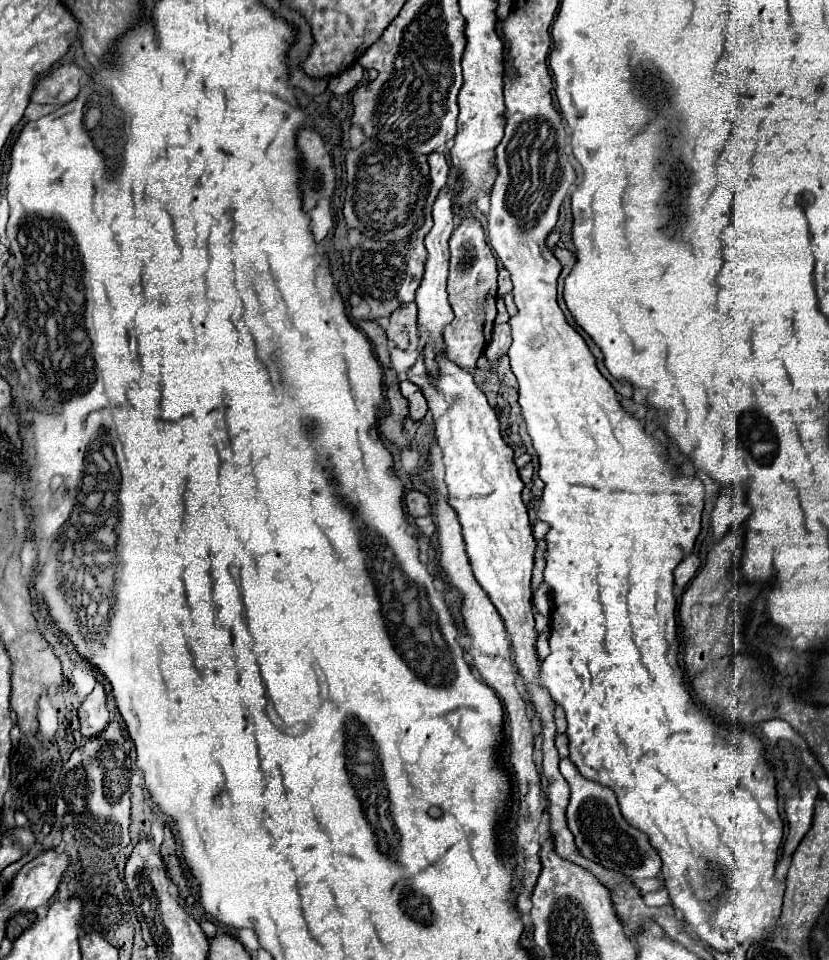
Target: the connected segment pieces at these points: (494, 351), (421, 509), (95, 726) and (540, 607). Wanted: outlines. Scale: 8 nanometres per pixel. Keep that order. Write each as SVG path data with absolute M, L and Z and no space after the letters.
M495 324L493 338L491 338L491 344L487 346L485 356L489 358L491 364L497 364L497 360L509 352L509 346L511 346L511 326Z
M411 490L411 492L405 496L405 506L407 506L407 512L409 512L413 518L431 514L431 506L429 506L427 496L421 494L421 492L417 492L417 490Z
M97 682L93 692L79 706L79 722L81 722L83 738L95 736L95 732L101 732L105 724L109 724L109 720L111 718L107 710L107 692L105 692L105 686Z
M545 582L539 584L539 588L533 594L533 606L537 608L537 612L541 612L543 616L551 616L551 590Z

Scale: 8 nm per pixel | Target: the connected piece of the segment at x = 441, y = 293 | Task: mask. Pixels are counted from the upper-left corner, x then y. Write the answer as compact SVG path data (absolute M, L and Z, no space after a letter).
M445 188L439 192L435 204L433 204L433 228L431 232L425 236L425 246L427 246L427 262L425 262L425 274L421 280L421 286L417 290L417 298L415 304L419 308L419 318L417 318L417 326L419 326L419 348L425 360L425 368L427 374L433 376L433 380L439 376L439 366L437 366L437 352L443 350L443 330L445 324L449 324L453 320L453 312L451 306L447 302L447 292L445 292L445 280L447 280L447 272L449 272L449 246L447 240L451 238L451 232L455 228L455 216L451 210L451 200L453 194Z

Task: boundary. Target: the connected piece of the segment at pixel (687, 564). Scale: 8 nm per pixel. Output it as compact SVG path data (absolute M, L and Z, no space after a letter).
M695 554L687 556L687 558L677 566L677 570L675 570L675 590L677 590L677 594L681 594L681 592L685 590L685 586L691 582L691 578L697 574L699 566L701 566L701 560L699 560Z

